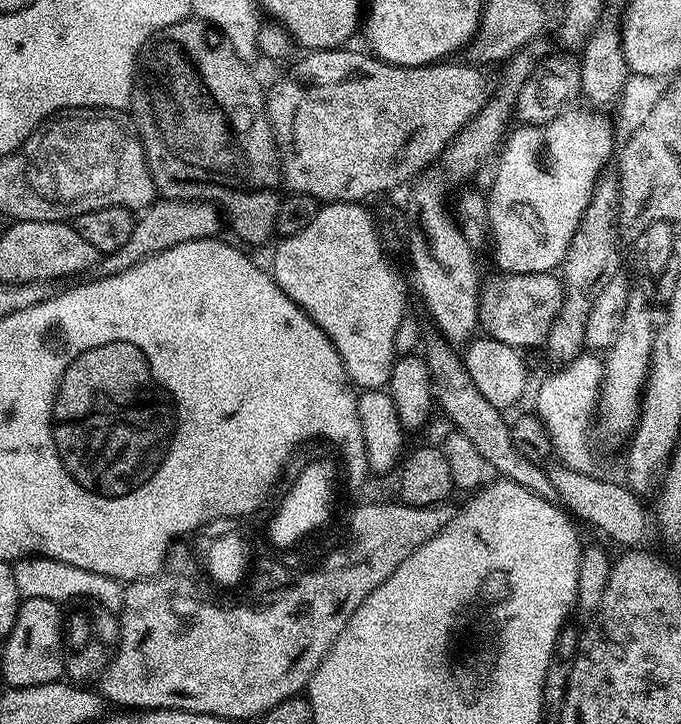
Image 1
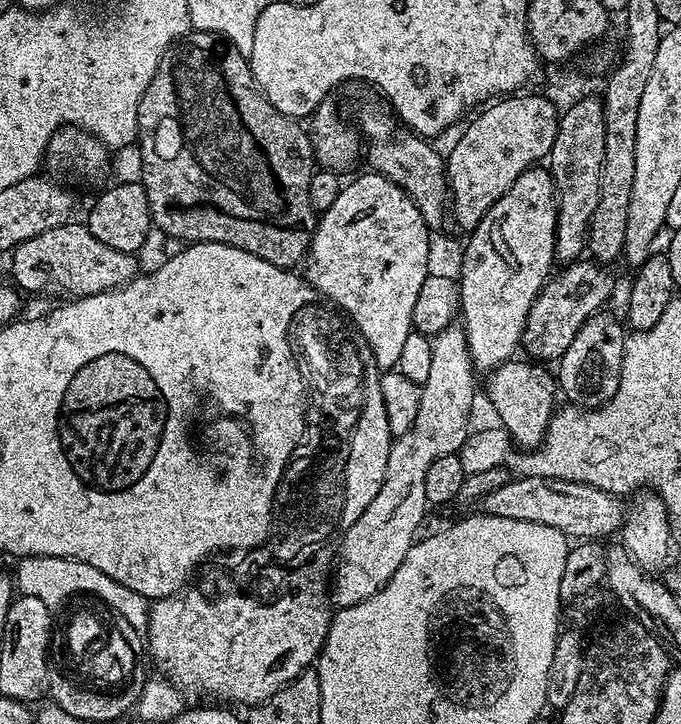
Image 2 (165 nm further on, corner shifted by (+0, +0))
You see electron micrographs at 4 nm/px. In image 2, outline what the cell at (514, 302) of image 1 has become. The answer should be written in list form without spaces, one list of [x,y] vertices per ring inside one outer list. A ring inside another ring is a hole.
[[[581,258],[563,268],[566,269],[545,283],[526,318],[522,348],[536,362],[559,361],[560,356],[570,350],[570,342],[574,342],[578,330],[582,330],[584,323],[601,311],[612,296],[612,276],[607,267],[591,259]]]

